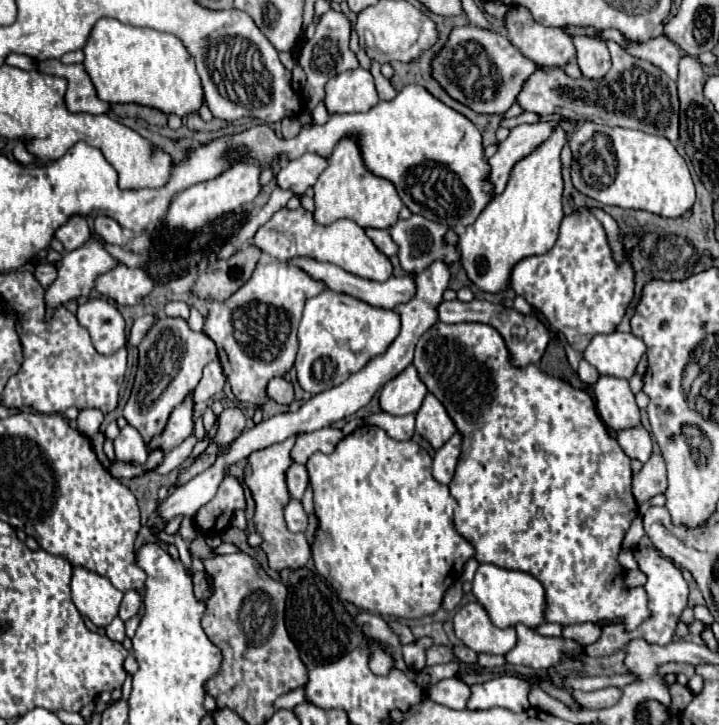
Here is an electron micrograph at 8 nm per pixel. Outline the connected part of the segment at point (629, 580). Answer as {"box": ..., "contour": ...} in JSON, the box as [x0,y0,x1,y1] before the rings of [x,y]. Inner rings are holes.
{"box":[624,571,646,589],"contour":[[[628,571],[624,583],[626,583],[626,589],[634,589],[634,587],[644,585],[646,583],[646,577],[640,571]]]}

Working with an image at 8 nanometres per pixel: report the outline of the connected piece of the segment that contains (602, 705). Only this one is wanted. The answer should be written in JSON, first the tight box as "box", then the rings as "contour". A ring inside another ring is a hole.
{"box":[570,687,622,709],"contour":[[[608,687],[608,689],[600,689],[600,691],[592,691],[592,693],[572,691],[570,695],[580,709],[606,709],[606,707],[612,707],[618,703],[618,699],[622,697],[622,689]]]}

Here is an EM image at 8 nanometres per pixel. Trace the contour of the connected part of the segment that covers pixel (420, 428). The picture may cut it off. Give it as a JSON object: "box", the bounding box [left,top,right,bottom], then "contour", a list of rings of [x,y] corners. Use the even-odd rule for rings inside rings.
{"box":[416,393,456,449],"contour":[[[432,393],[426,395],[420,411],[416,413],[416,431],[430,441],[434,449],[442,447],[442,443],[446,443],[446,439],[456,431],[446,407]]]}

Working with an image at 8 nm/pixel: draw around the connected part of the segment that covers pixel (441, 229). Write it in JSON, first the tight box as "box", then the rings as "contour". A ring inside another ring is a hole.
{"box":[388,215,460,273],"contour":[[[412,215],[410,219],[398,219],[394,225],[388,227],[394,243],[398,245],[398,261],[400,267],[406,273],[422,273],[426,267],[430,267],[434,261],[442,261],[446,265],[452,265],[460,259],[460,251],[456,245],[446,241],[446,233],[450,231],[450,227],[434,223],[422,215]]]}

